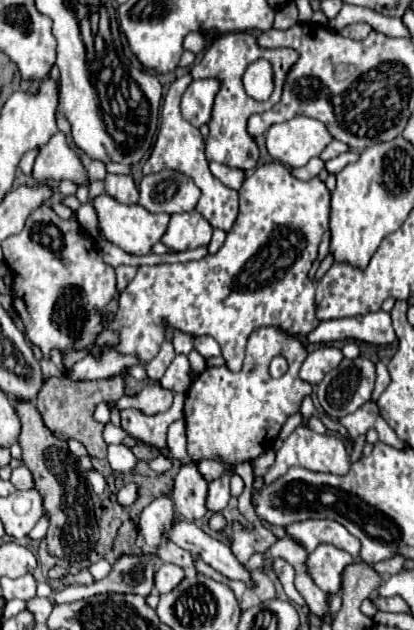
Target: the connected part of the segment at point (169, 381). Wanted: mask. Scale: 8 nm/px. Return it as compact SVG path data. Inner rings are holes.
M179 354L173 362L171 362L171 366L167 368L167 372L165 372L165 376L161 378L161 386L163 388L167 388L167 390L171 390L171 392L185 392L185 388L191 384L191 380L189 380L189 360L187 360L187 356L183 356L183 354Z

